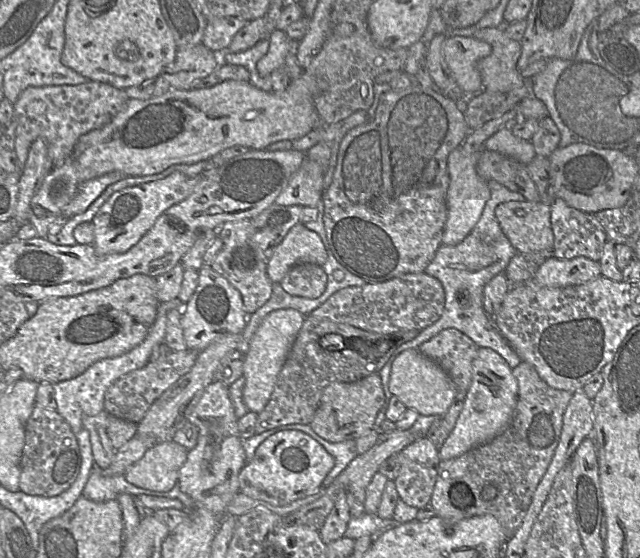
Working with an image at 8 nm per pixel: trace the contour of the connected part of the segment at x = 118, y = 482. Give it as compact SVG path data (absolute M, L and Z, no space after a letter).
M94 466L82 496L95 502L103 502L115 500L123 493L131 494L133 496L149 495L149 492L153 494L165 493L136 487L128 483L124 475L105 476L102 472L103 469Z

